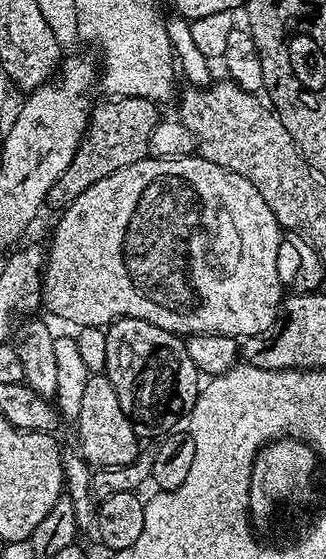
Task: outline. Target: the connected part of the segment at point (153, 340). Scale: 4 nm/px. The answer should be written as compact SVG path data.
M117 318L106 330L106 368L110 384L114 384L114 392L118 392L118 404L122 404L122 412L130 420L137 438L159 439L161 436L177 429L181 425L180 417L187 415L192 405L200 396L202 375L200 369L190 360L190 352L184 347L185 339L179 334L171 334L169 330L158 328L146 320L137 318Z

